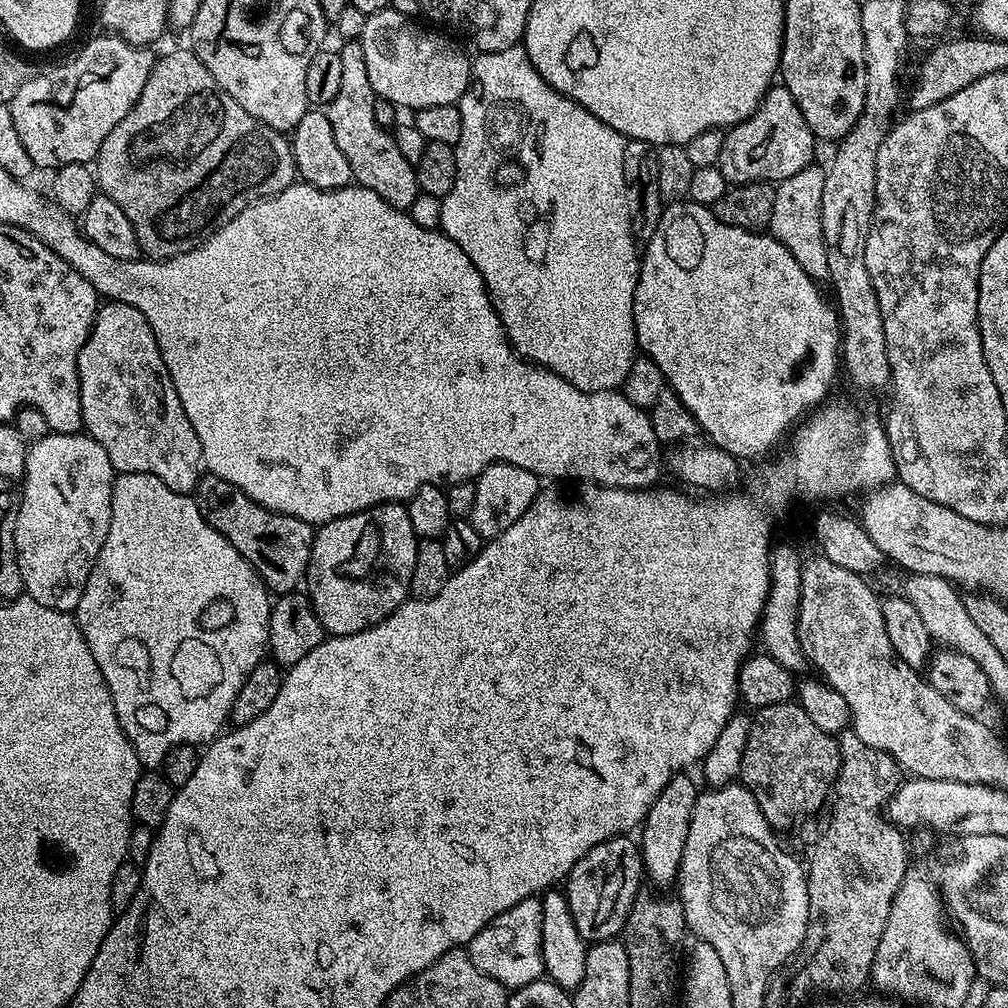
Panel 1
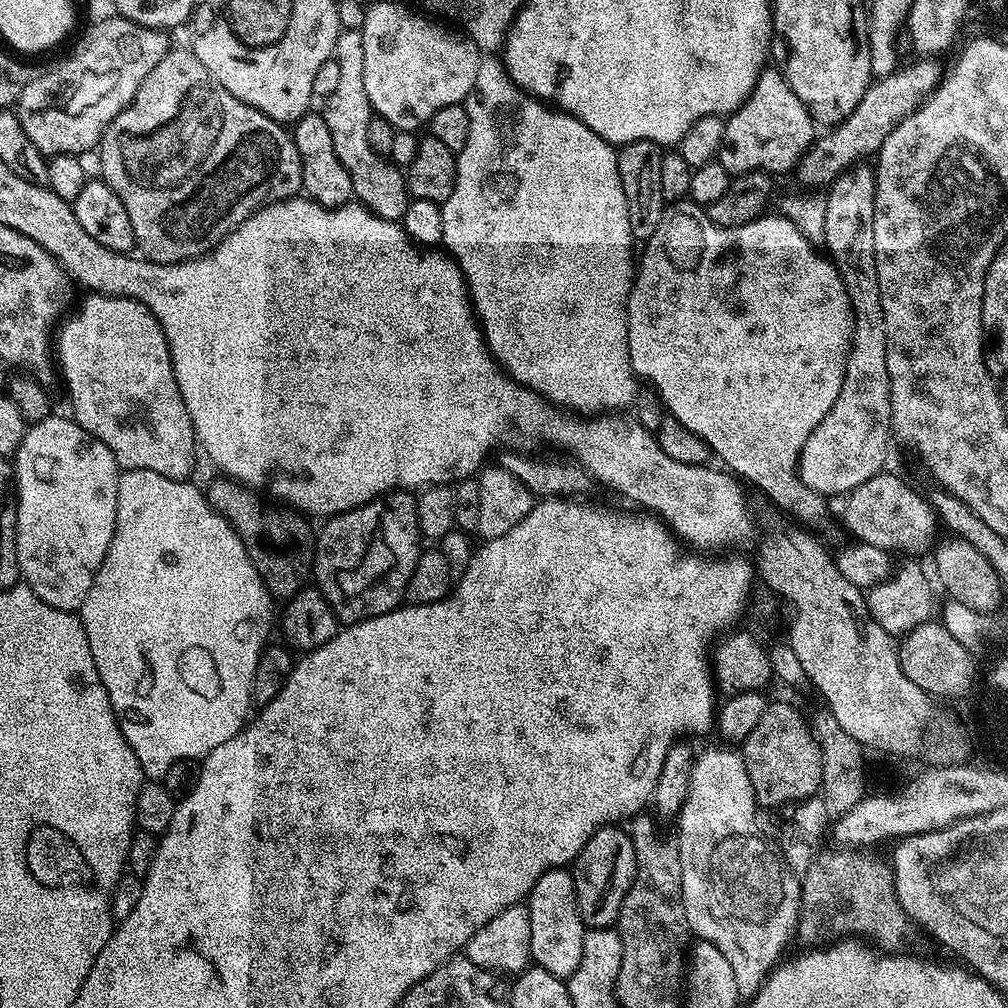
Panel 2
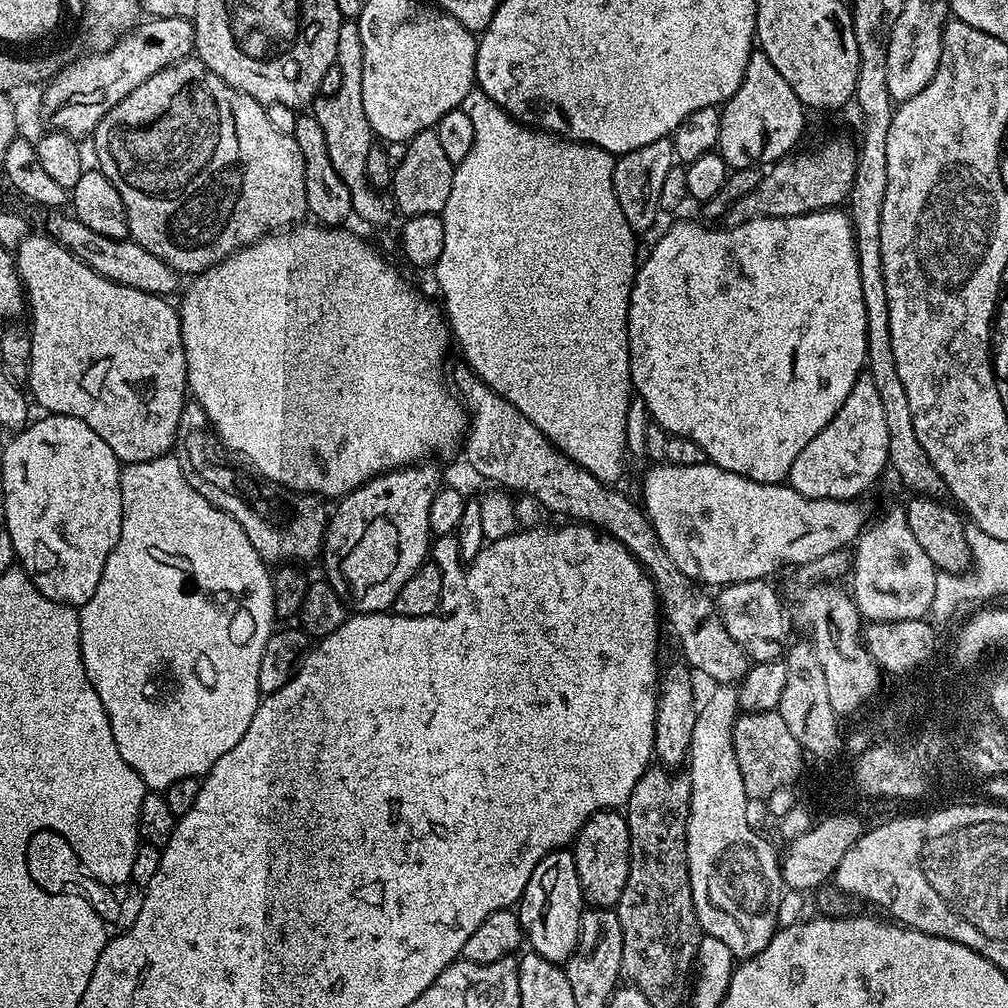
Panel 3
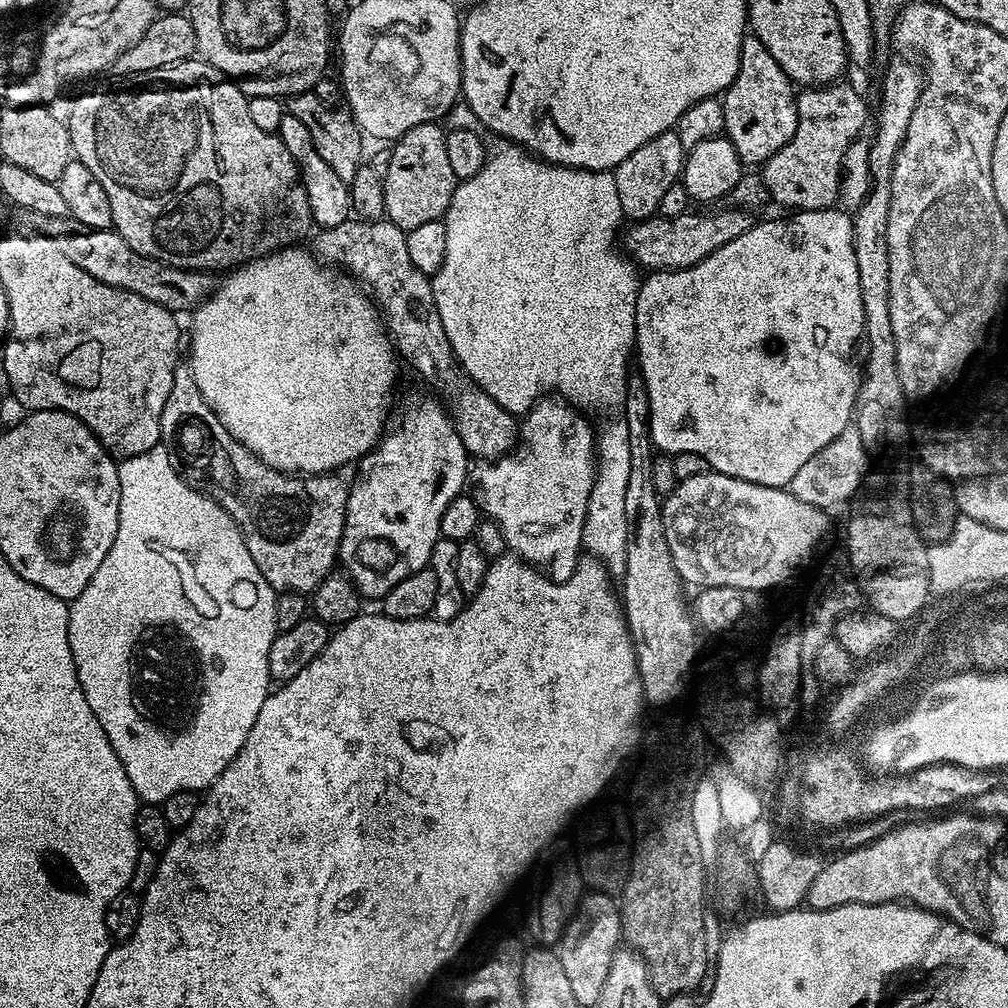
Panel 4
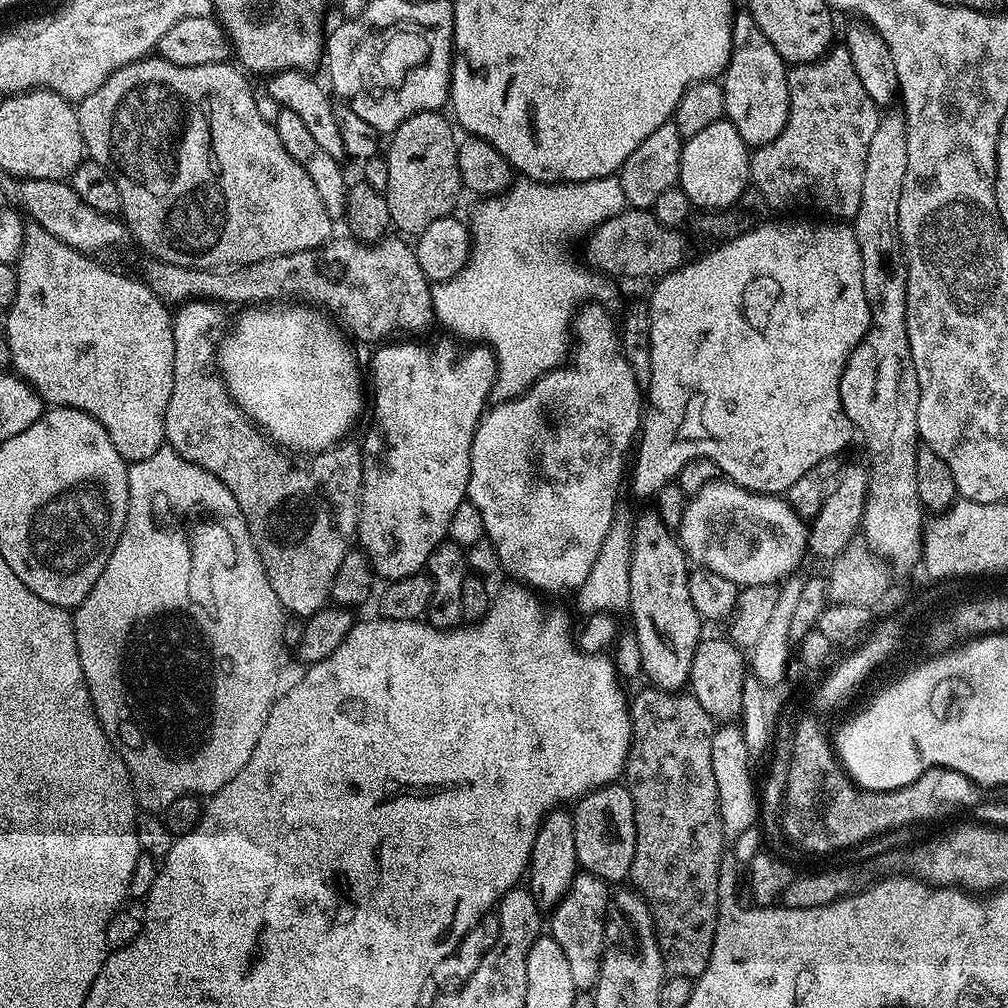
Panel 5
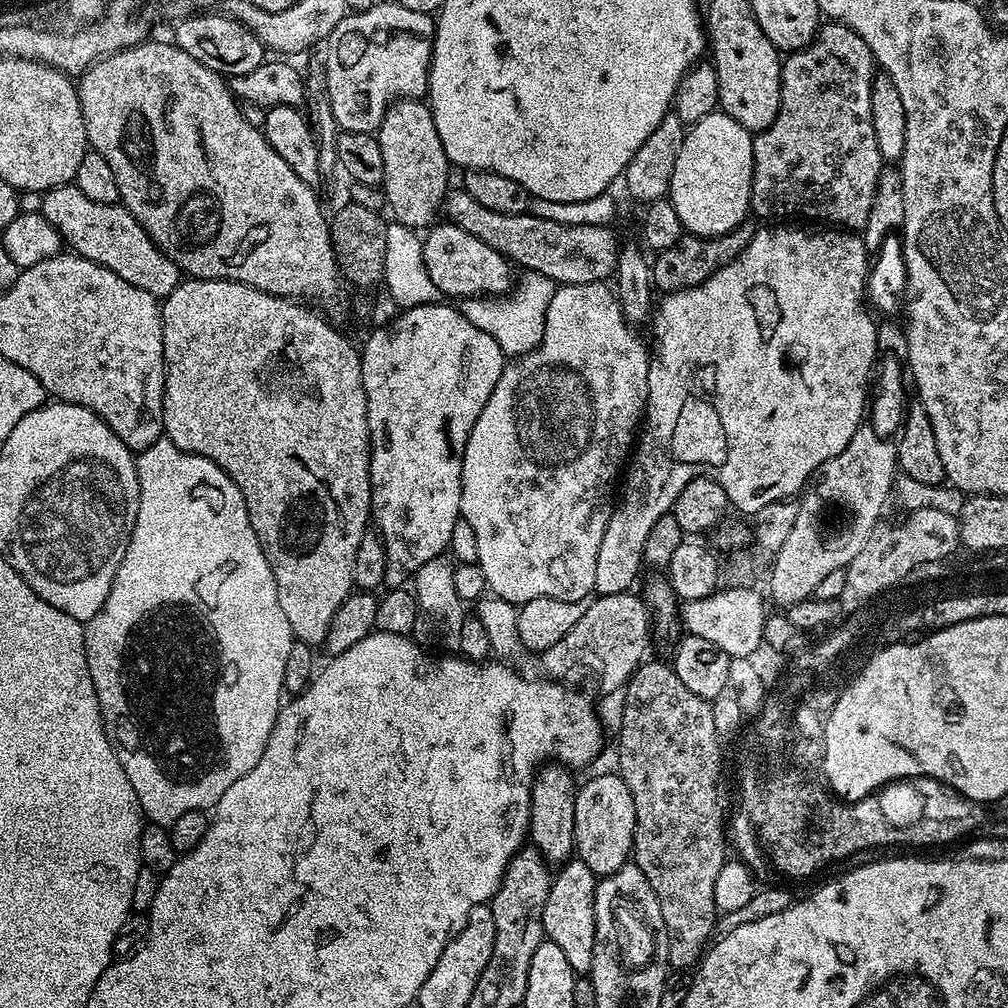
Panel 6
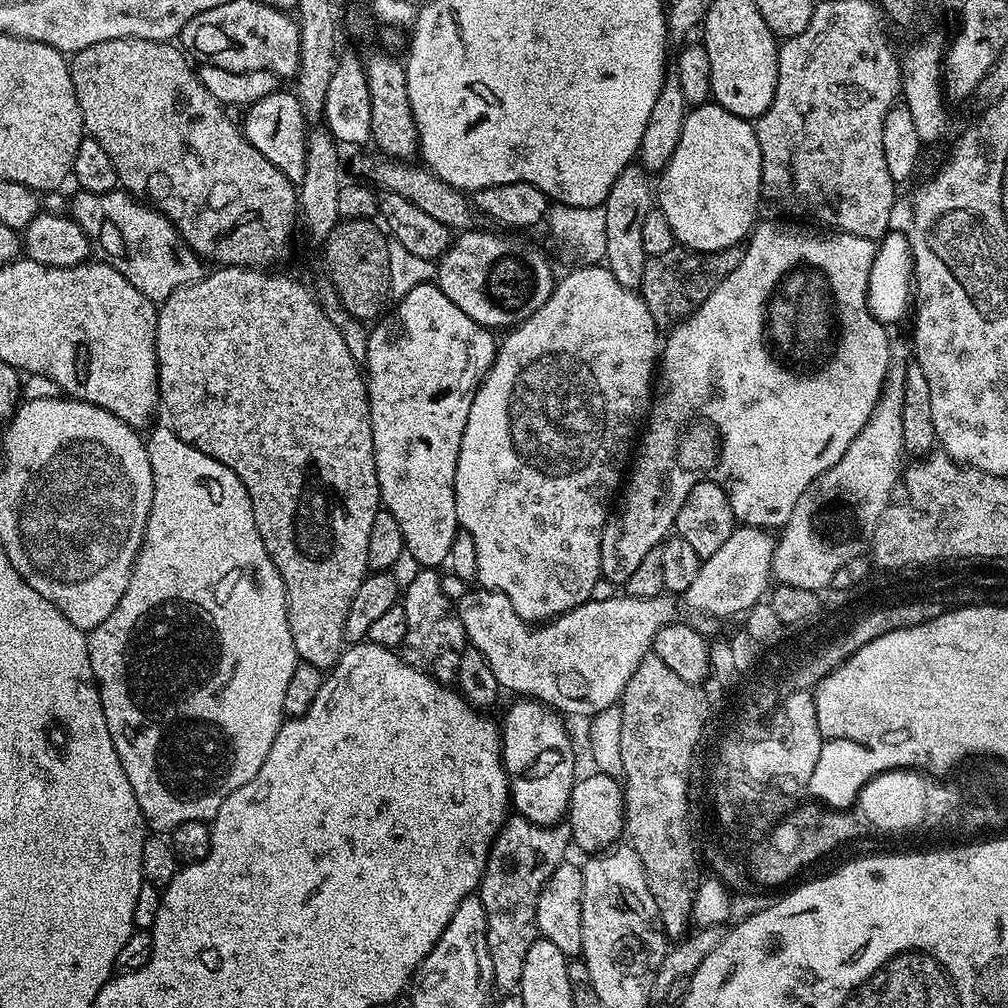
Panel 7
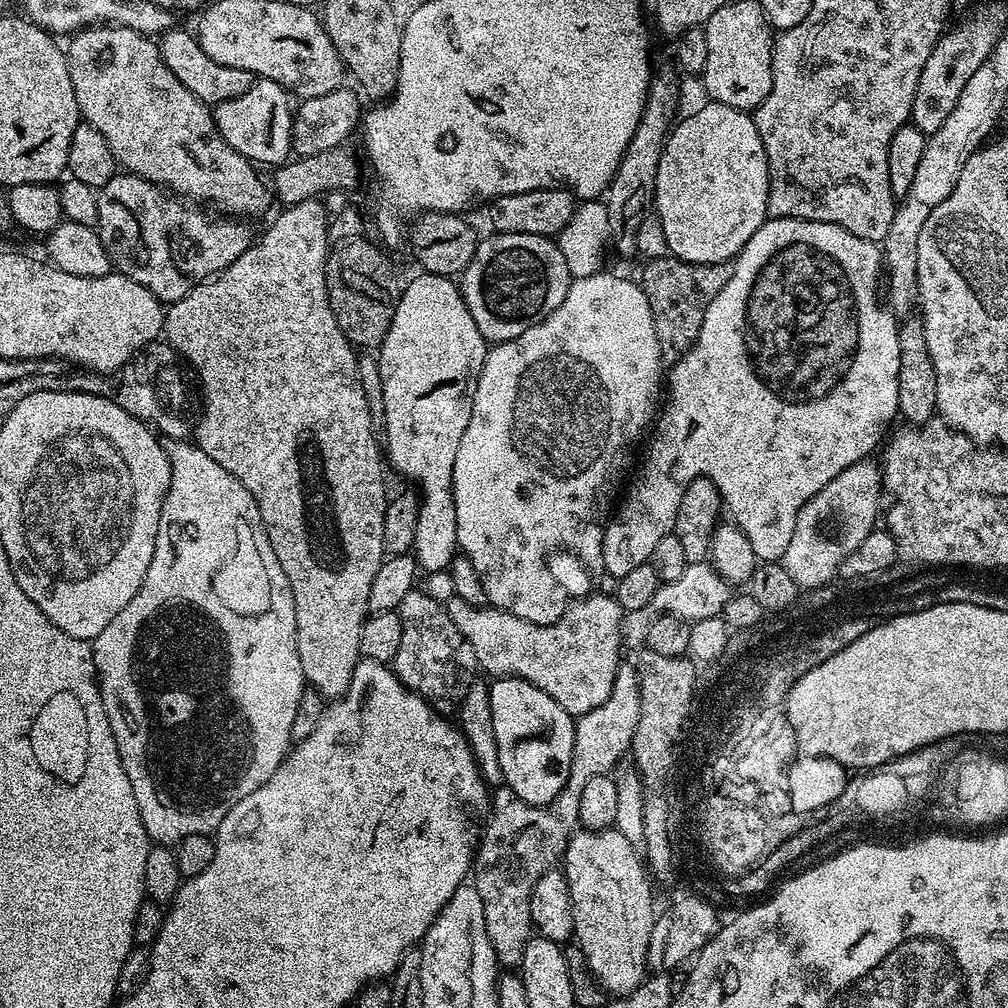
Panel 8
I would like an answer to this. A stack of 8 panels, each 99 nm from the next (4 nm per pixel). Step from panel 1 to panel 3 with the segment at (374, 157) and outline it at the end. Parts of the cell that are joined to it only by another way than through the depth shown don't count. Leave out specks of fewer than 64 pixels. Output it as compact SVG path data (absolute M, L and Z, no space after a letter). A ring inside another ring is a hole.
M344 20L340 25L340 39L342 47L338 53L338 65L342 72L342 84L333 96L320 96L311 105L310 112L316 117L318 126L322 126L326 150L330 150L330 162L334 162L338 178L342 178L342 182L346 182L346 190L350 190L352 216L364 224L380 228L397 219L398 209L391 195L373 188L366 178L366 154L370 154L374 147L374 133L370 122L366 122L366 110L362 110L362 38L359 23Z

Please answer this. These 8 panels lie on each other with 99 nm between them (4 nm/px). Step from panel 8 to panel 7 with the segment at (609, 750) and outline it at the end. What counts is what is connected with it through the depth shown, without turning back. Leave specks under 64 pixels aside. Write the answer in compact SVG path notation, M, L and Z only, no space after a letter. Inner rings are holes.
M519 814L509 815L492 843L478 895L486 910L492 979L501 993L512 994L519 989L522 965L526 963L526 950L530 950L538 938L538 894L542 894L542 886L546 886L550 874L554 874L554 870L565 863L567 856L564 855L571 844L572 831L568 829L567 823L551 826L535 824Z

